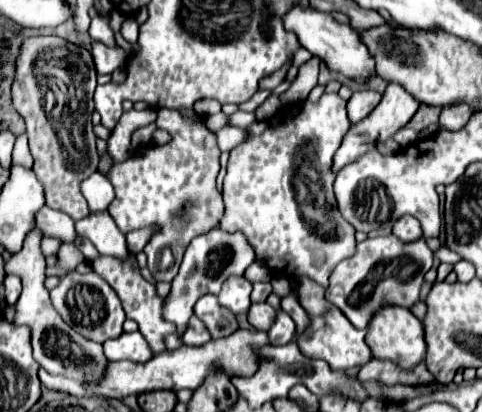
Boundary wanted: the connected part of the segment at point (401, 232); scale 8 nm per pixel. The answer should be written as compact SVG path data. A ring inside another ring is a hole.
M412 215L400 217L400 221L396 221L396 225L394 225L394 235L406 243L420 239L422 237L420 221L416 221L416 217L412 217Z

